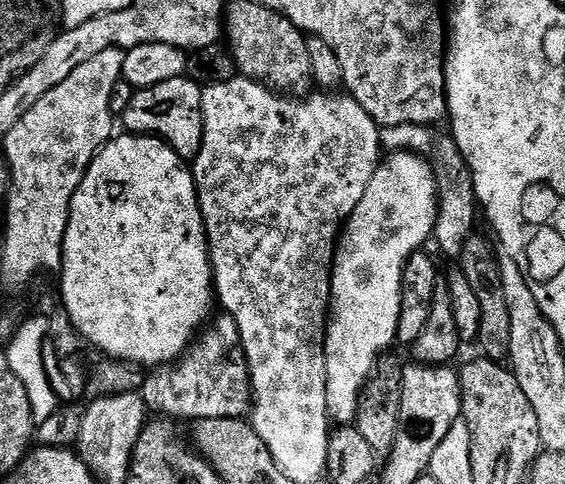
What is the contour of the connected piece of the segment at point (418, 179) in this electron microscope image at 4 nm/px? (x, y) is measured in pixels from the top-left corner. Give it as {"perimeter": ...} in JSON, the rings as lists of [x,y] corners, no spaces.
{"perimeter":[[[409,152],[394,153],[386,156],[381,164],[378,165],[371,183],[367,183],[367,191],[363,191],[363,199],[359,199],[359,207],[355,207],[355,211],[349,216],[348,221],[345,222],[344,230],[337,242],[337,253],[333,257],[333,295],[329,298],[329,324],[325,326],[325,358],[327,359],[327,411],[329,412],[330,422],[336,423],[341,427],[349,427],[356,422],[357,408],[361,402],[362,391],[368,385],[369,378],[377,372],[379,362],[388,354],[385,352],[391,347],[394,348],[397,332],[399,331],[401,284],[403,283],[405,265],[409,262],[409,258],[424,246],[421,244],[427,239],[429,241],[434,236],[438,210],[439,182],[437,183],[437,177],[433,174],[432,167],[425,160],[424,156]]]}

